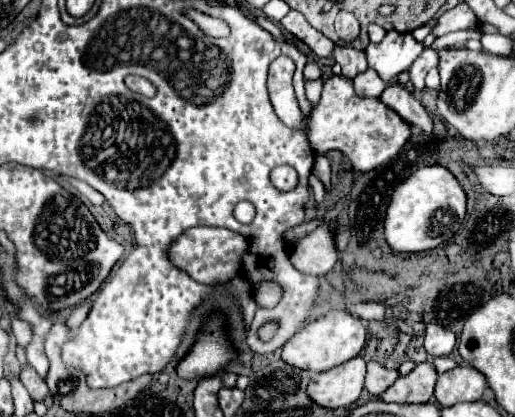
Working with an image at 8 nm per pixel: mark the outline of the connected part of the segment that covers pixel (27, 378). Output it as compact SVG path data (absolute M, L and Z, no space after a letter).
M23 366L19 376L21 376L21 382L25 384L25 388L29 390L29 394L31 394L33 400L45 400L45 396L49 394L49 390L47 390L45 380L35 372L35 368Z

